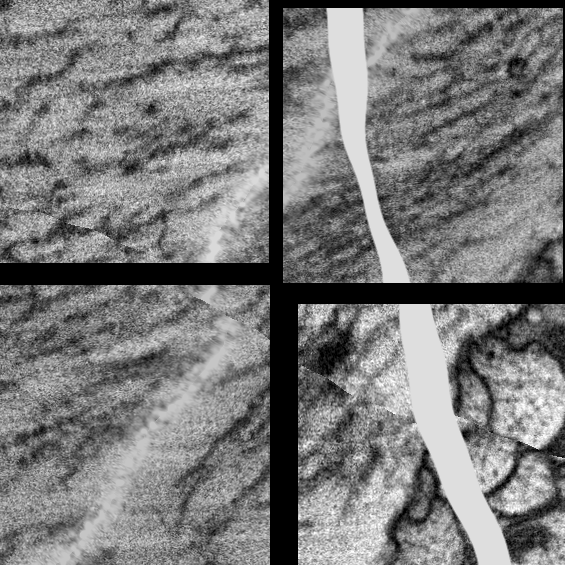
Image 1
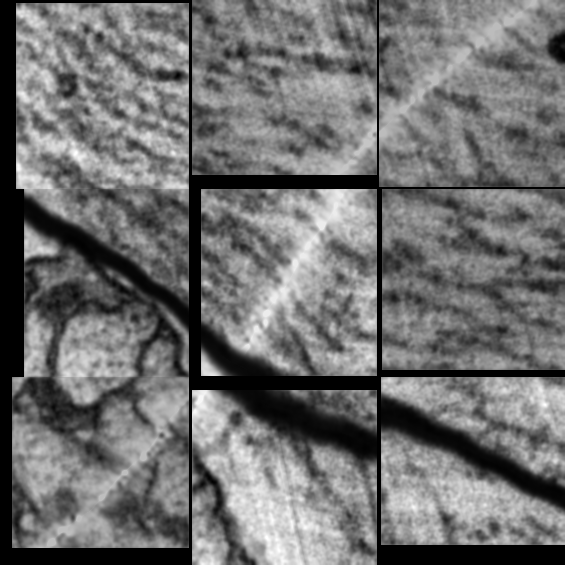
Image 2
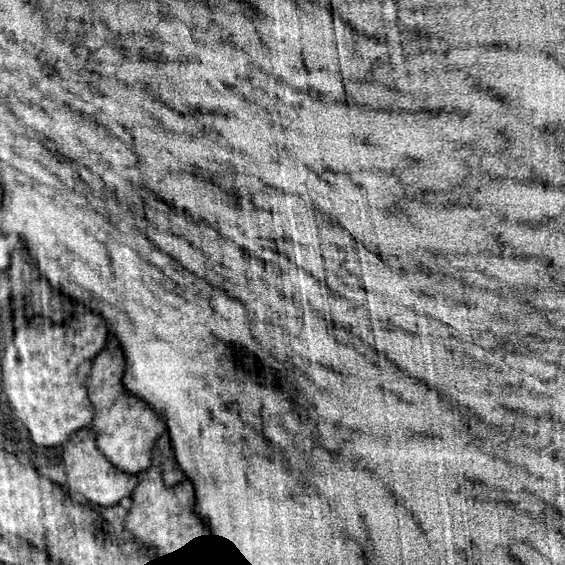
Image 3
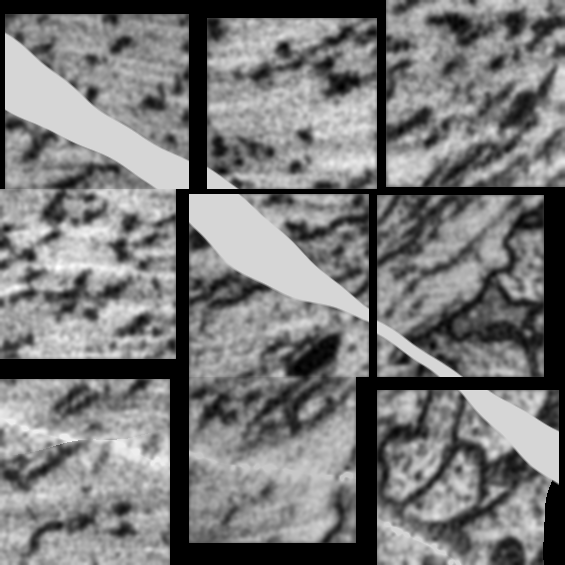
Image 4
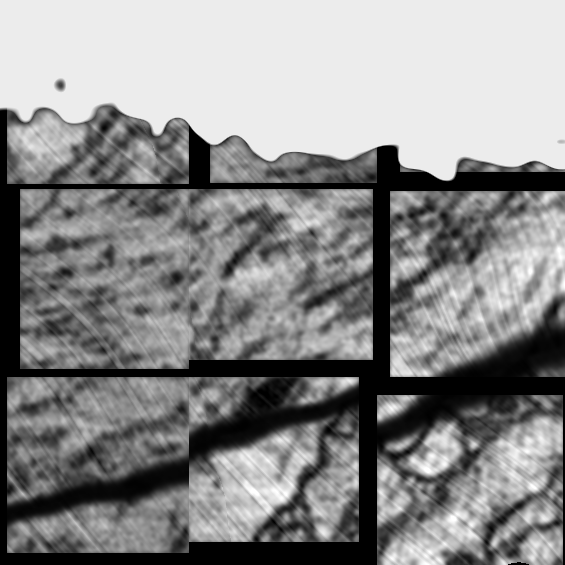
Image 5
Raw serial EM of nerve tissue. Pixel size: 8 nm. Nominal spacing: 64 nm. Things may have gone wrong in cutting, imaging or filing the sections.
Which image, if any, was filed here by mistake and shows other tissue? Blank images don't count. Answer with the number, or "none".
none

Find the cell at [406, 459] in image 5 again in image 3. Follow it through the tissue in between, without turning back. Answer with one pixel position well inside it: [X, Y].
[87, 471]

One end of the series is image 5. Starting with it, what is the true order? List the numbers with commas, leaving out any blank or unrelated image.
5, 3, 2, 1, 4

